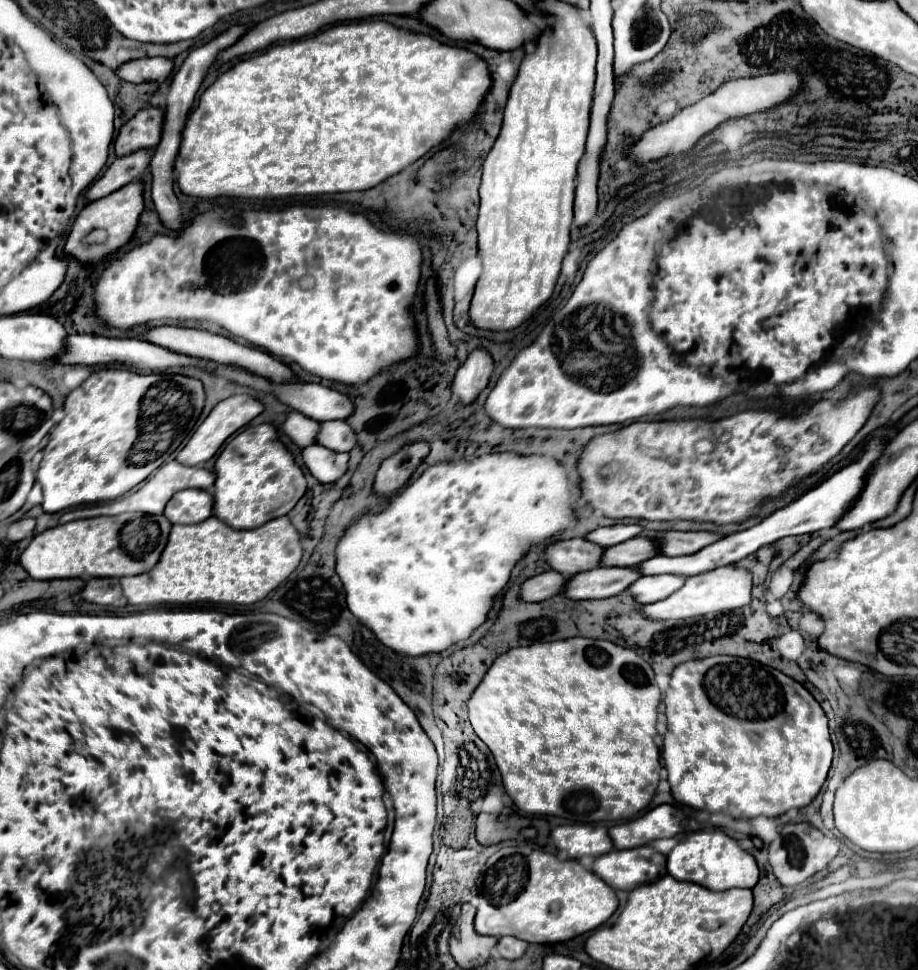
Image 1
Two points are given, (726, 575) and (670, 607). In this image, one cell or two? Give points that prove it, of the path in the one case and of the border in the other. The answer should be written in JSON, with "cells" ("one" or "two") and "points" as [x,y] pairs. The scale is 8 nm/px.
{"cells":"one","points":[[703,601]]}

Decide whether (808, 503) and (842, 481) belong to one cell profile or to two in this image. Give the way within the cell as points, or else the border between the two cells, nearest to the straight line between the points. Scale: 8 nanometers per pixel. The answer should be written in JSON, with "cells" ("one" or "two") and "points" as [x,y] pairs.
{"cells":"one","points":[[825,493]]}

